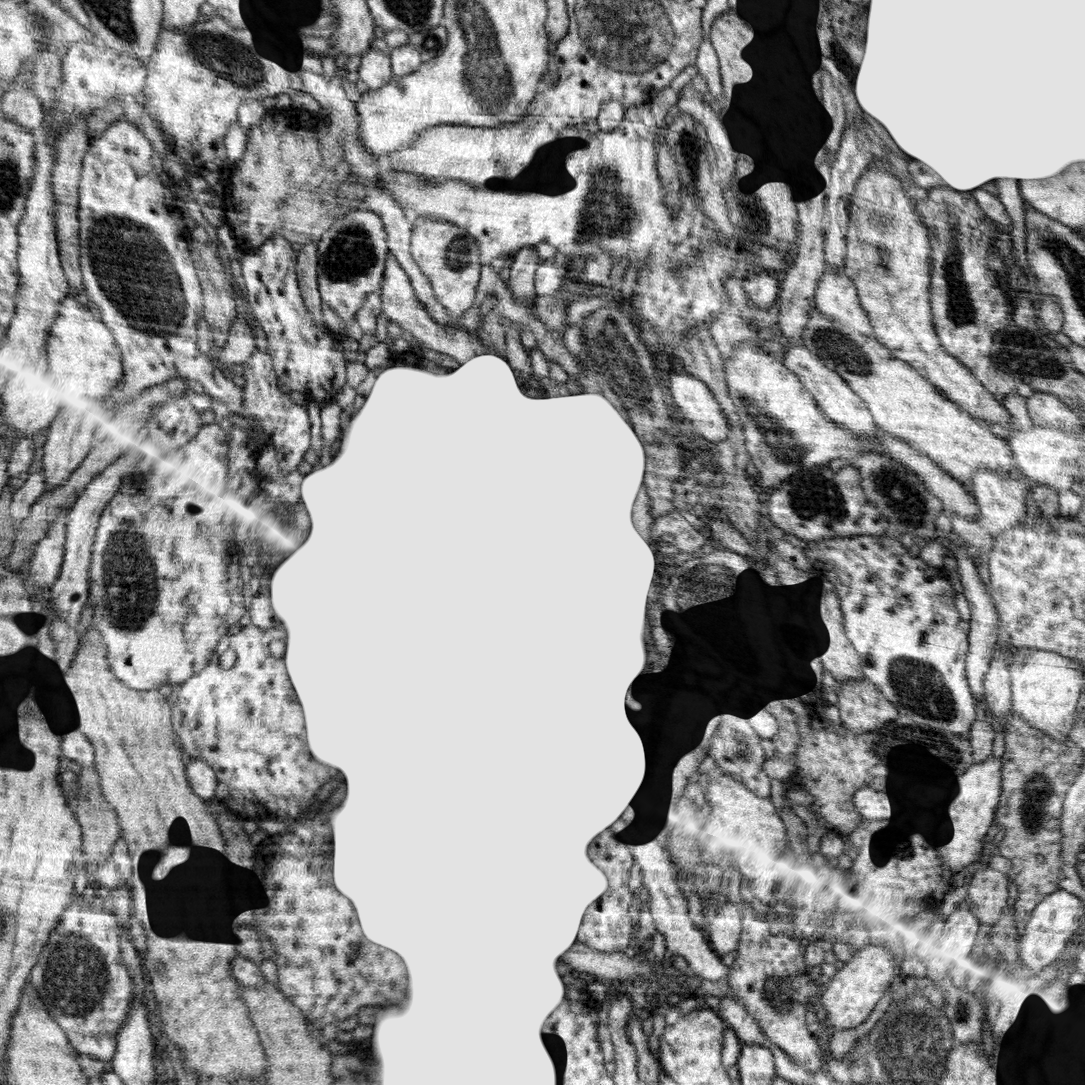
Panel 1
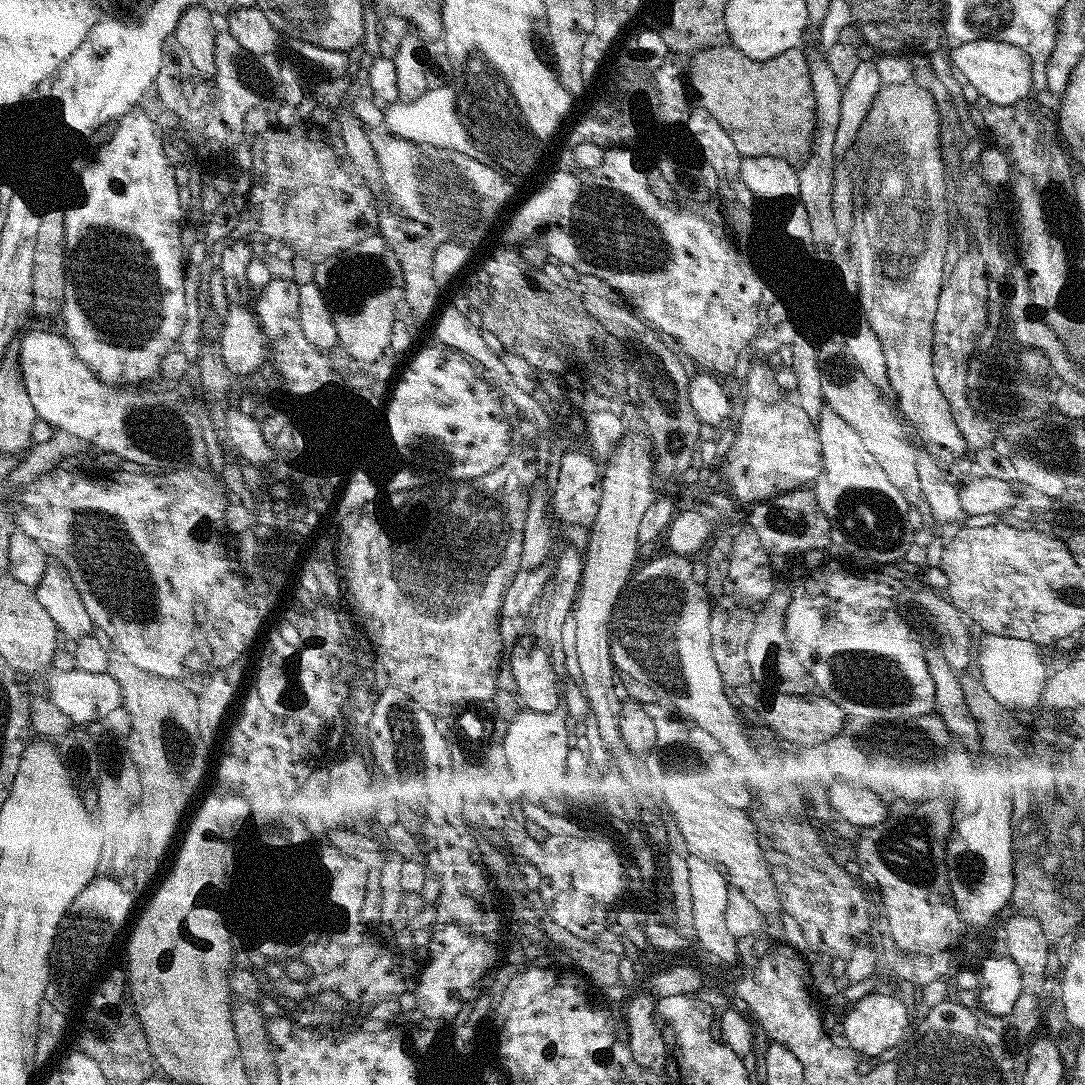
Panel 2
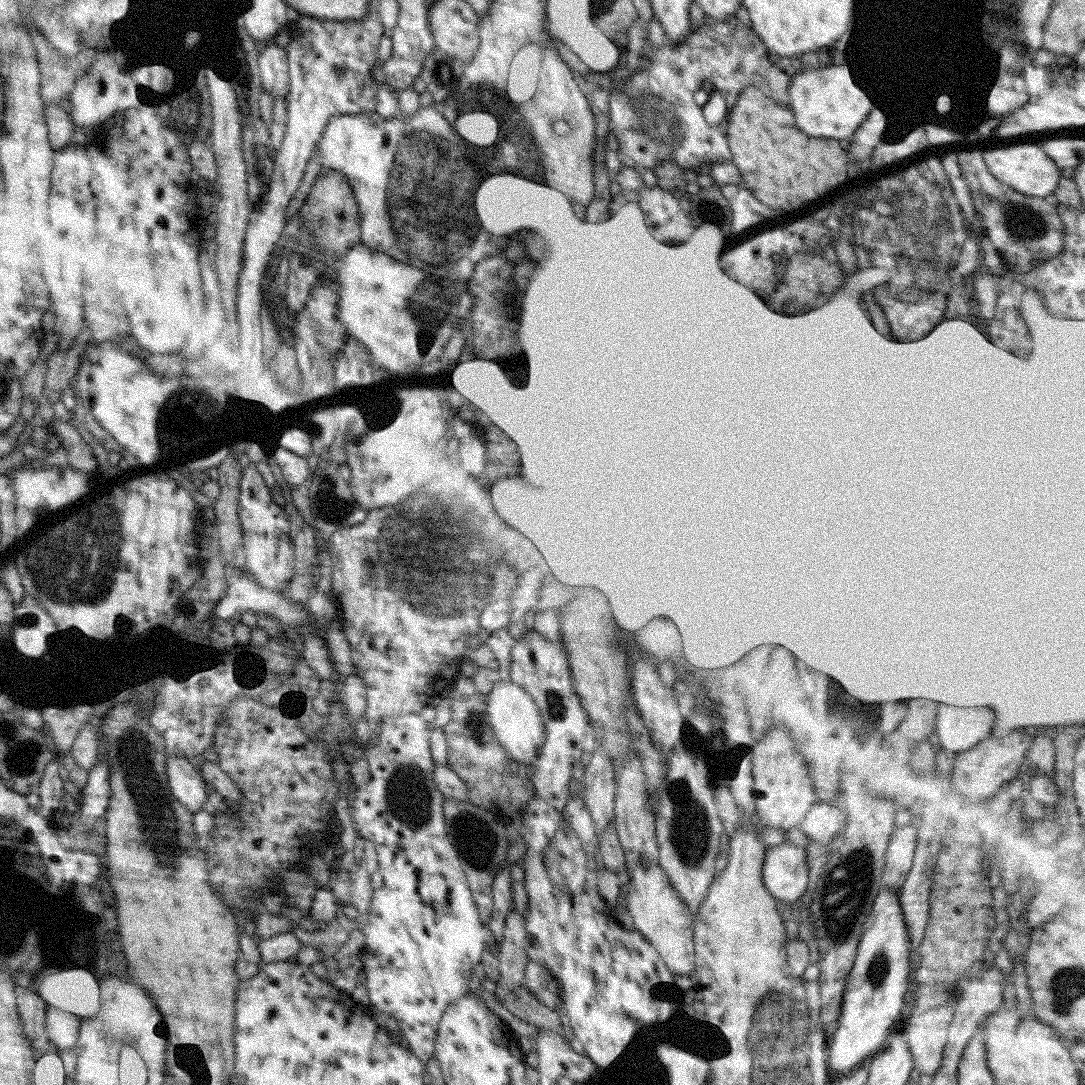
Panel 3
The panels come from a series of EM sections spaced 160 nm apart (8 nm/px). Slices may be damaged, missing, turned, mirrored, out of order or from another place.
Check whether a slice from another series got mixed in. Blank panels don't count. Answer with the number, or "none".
none

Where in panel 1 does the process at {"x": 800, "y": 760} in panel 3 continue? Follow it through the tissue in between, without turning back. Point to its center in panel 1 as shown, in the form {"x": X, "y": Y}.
{"x": 864, "y": 708}

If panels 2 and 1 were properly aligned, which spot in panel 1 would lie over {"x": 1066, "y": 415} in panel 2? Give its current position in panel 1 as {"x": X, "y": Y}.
{"x": 1083, "y": 373}

